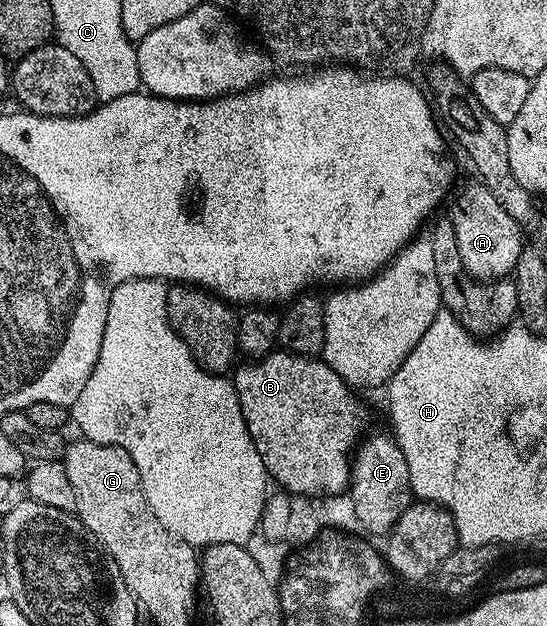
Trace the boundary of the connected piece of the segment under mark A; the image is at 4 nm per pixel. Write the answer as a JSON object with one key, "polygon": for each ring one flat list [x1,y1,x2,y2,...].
{"polygon":[[473,181,458,195,454,203,452,222,456,233,456,249,466,274,471,279,493,281,505,279,513,272,524,250,522,227,508,217,504,205,480,181]]}

